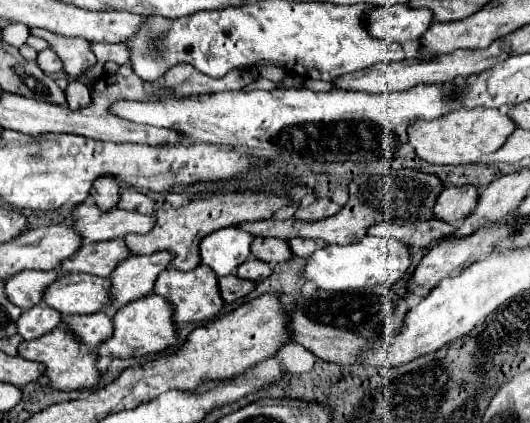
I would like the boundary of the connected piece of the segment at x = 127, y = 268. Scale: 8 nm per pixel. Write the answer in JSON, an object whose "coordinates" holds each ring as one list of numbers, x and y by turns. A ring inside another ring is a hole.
{"coordinates":[[154,252,148,256,132,256,120,262,110,274,114,308,138,300,154,290,154,282,162,270,172,264,172,252]]}

